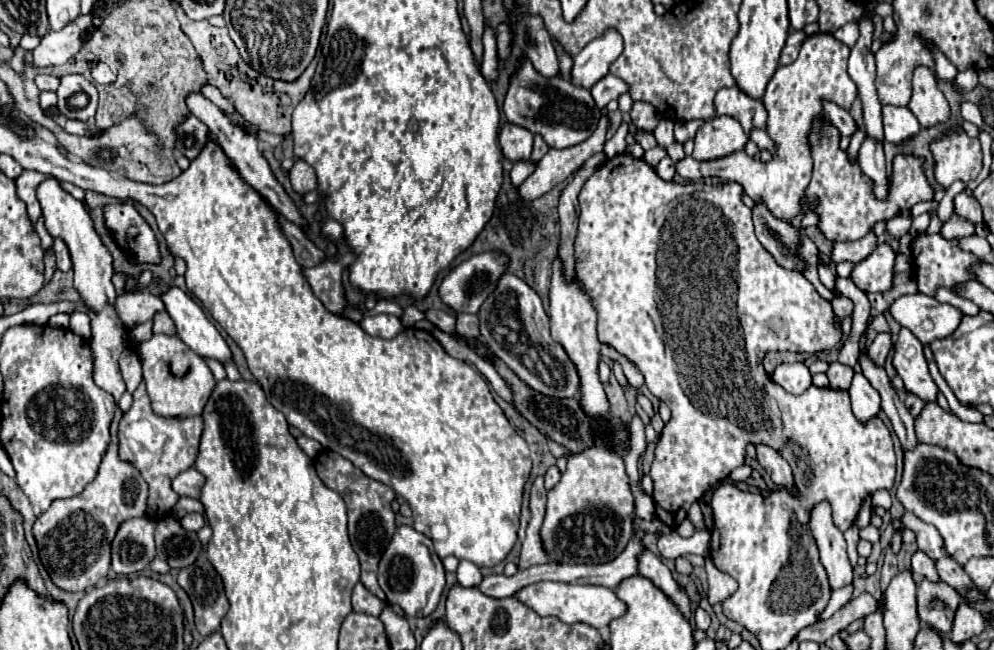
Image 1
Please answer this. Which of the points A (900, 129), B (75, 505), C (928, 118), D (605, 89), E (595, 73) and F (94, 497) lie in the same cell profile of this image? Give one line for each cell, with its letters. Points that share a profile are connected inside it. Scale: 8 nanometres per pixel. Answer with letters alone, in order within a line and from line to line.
A
B F
C
D
E

